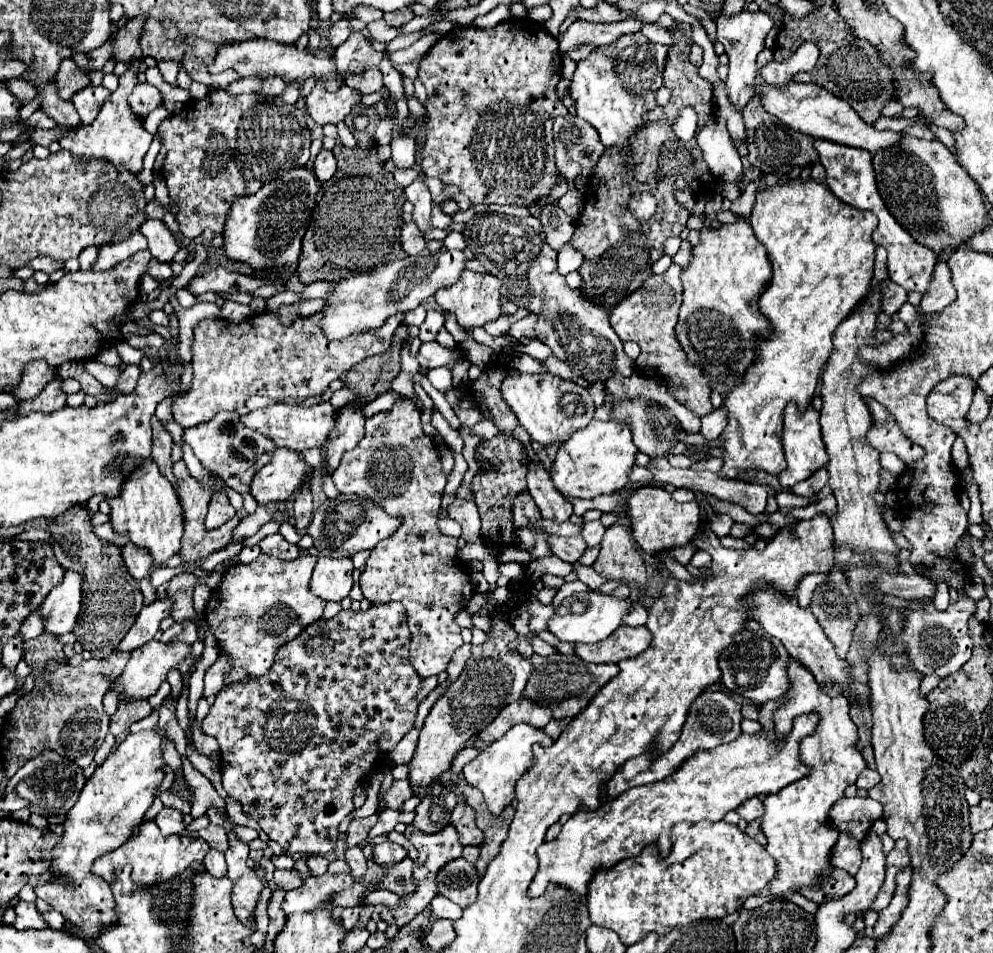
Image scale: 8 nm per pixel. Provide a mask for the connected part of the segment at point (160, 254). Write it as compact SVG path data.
M144 221L140 225L140 233L148 239L148 249L152 257L160 263L170 263L180 249L178 241L172 237L172 233L162 221Z

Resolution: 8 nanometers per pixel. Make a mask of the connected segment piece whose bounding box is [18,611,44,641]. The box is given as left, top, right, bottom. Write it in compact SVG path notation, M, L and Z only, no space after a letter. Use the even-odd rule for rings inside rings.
M34 611L26 621L24 621L24 625L22 625L22 629L20 629L20 637L22 637L22 641L28 641L28 639L34 639L34 637L38 637L38 635L42 635L44 633L44 629L42 629L42 621L40 621L40 617L38 617L38 611Z

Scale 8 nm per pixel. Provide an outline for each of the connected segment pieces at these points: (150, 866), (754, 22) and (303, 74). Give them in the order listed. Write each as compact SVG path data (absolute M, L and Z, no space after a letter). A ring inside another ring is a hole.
M146 821L146 823L140 825L140 835L126 841L114 853L100 857L100 861L94 861L92 871L94 871L94 875L102 877L106 883L112 883L114 871L124 867L124 865L130 865L132 867L132 881L140 889L148 889L148 887L152 887L160 881L168 881L168 879L174 879L174 877L186 879L188 875L194 873L192 863L200 863L208 851L210 851L210 845L202 839L192 839L192 837L186 837L186 835L164 837L164 835L160 835L160 829L158 829L158 825L154 825L154 821Z
M742 11L730 19L718 17L716 25L718 25L718 41L724 45L726 55L730 57L730 65L728 65L730 71L728 71L728 79L726 79L724 87L726 87L728 99L734 105L734 109L738 113L742 113L744 107L748 105L750 97L754 97L754 85L756 85L756 75L758 75L756 55L764 49L764 37L774 27L774 23L772 23L770 15L764 11L758 11L758 13Z
M250 39L250 41L238 41L238 43L222 43L218 47L214 63L208 65L208 69L210 69L210 73L222 73L226 69L234 69L240 77L260 77L260 79L280 77L286 85L290 85L290 83L304 85L304 81L308 77L314 77L316 81L322 81L326 91L338 91L344 85L346 77L366 71L366 67L362 63L352 61L350 69L342 75L342 73L338 73L334 57L332 57L332 51L328 51L328 49L308 51L308 49L298 49L296 45L282 45L282 43L268 41L268 39Z

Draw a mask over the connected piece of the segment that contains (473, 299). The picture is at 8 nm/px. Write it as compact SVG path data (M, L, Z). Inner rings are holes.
M466 269L454 285L438 289L436 303L444 311L454 313L458 323L464 329L482 327L482 325L486 325L490 321L496 321L500 317L500 281L492 275L488 275L488 273L474 273L474 271Z

